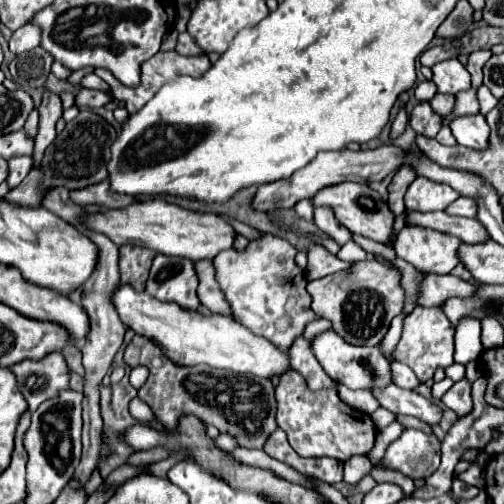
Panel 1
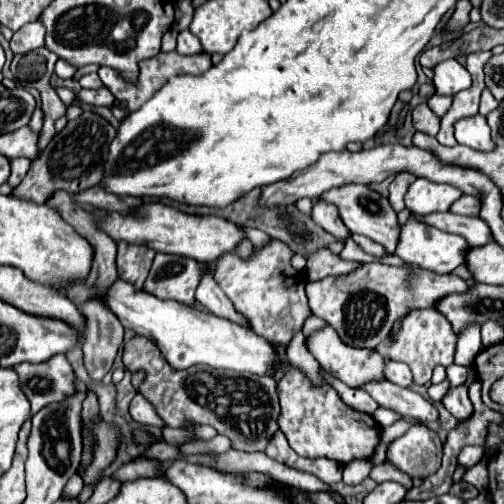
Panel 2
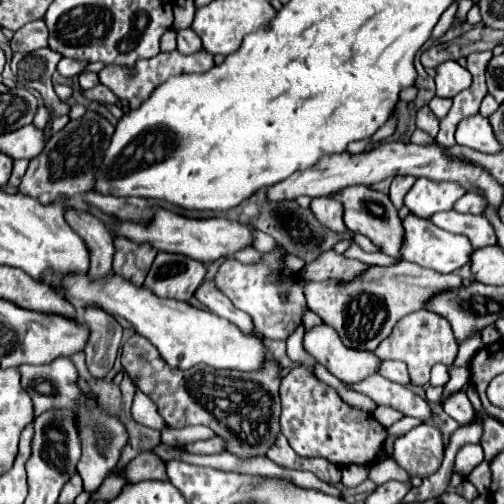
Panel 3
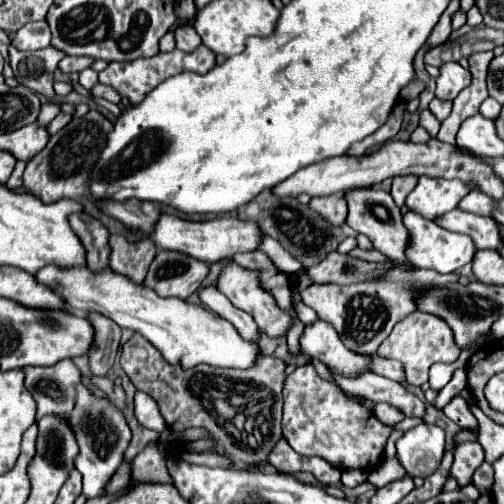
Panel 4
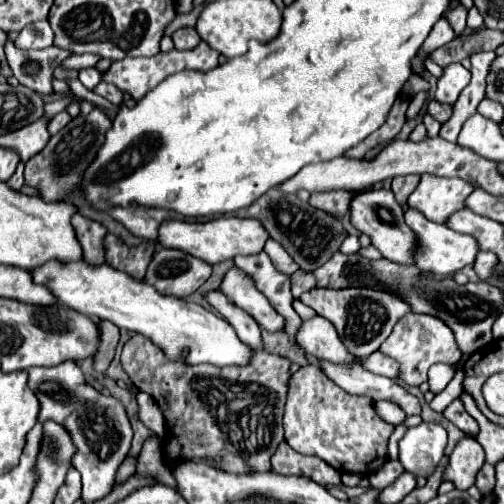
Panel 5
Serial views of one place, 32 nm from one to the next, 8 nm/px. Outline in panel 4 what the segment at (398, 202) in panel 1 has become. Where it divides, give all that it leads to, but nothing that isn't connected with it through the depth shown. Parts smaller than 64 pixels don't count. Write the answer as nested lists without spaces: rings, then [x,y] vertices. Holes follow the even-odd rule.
[[[396,176],[394,178],[390,194],[392,194],[396,206],[400,206],[400,208],[404,206],[404,198],[408,196],[408,192],[412,192],[412,188],[416,186],[416,180],[418,180],[416,176]]]

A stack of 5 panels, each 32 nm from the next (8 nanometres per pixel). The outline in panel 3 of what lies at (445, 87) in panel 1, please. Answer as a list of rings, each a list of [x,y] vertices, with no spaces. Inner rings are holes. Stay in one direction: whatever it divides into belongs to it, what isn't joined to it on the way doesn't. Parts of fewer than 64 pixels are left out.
[[[446,60],[436,68],[436,96],[454,98],[460,90],[470,88],[472,76],[456,60]]]

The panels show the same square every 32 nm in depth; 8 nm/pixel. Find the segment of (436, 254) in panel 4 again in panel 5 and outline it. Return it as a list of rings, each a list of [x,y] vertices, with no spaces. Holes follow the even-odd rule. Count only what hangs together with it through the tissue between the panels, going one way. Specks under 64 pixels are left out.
[[[412,208],[404,214],[404,220],[408,228],[416,234],[416,250],[414,250],[414,264],[420,270],[430,270],[436,274],[454,274],[466,264],[472,264],[478,254],[478,244],[468,234],[452,232],[450,228],[444,228],[442,224],[434,224],[420,216],[420,212],[412,212]]]

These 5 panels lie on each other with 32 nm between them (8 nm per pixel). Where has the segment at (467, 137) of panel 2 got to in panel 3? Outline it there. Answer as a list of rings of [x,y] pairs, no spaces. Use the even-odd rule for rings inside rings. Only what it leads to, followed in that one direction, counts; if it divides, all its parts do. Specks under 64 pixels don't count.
[[[476,114],[470,118],[464,118],[456,128],[456,142],[468,148],[474,148],[478,152],[494,154],[500,150],[500,144],[496,142],[492,128],[488,124],[488,118]]]

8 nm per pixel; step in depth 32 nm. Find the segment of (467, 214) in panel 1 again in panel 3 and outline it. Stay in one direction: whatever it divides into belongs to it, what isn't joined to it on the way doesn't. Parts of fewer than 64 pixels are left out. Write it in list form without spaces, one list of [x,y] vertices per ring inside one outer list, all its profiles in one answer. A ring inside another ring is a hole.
[[[464,194],[454,204],[454,210],[456,212],[462,212],[462,214],[482,214],[484,208],[486,208],[486,200],[480,194]]]

